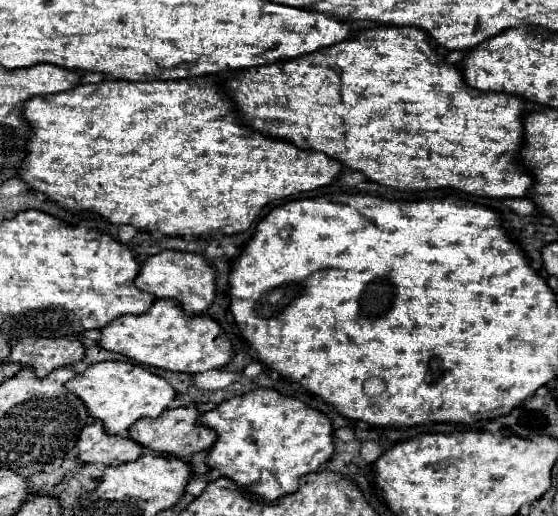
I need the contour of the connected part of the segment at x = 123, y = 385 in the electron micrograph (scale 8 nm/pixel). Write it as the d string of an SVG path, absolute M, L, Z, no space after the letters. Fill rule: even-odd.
M99 362L65 382L65 388L83 400L89 416L99 420L107 434L127 434L129 426L139 418L159 416L175 398L175 390L161 376L135 366L131 362Z

